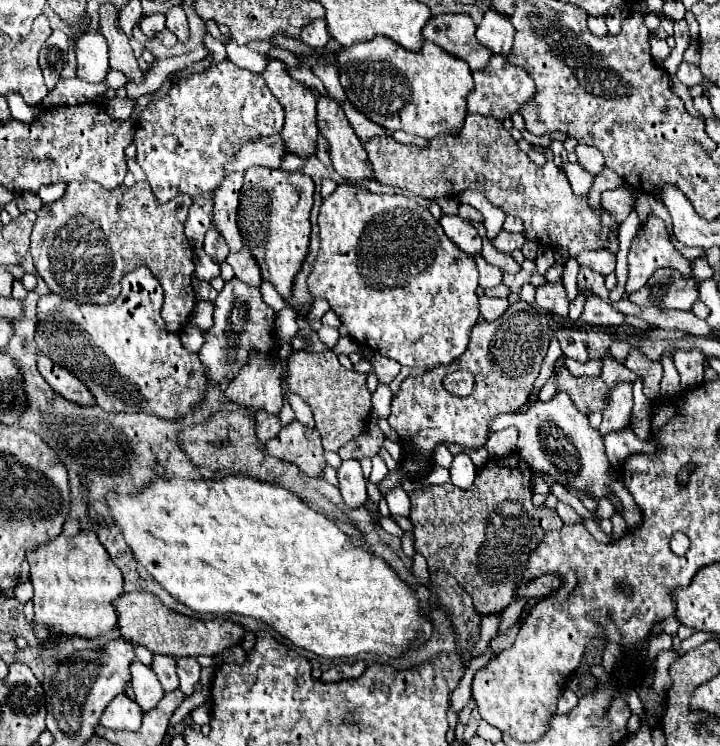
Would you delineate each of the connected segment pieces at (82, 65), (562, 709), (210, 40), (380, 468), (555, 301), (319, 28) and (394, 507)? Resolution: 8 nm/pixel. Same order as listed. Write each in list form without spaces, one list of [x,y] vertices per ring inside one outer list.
[[[84,33],[76,41],[76,77],[88,83],[102,83],[108,65],[108,45],[100,33]]]
[[[564,689],[560,693],[560,699],[558,699],[558,705],[556,705],[556,715],[564,715],[568,711],[572,711],[578,703],[578,697],[570,691],[570,689]]]
[[[210,33],[202,37],[202,43],[204,43],[204,45],[208,43],[208,51],[212,53],[212,59],[210,59],[211,66],[226,59],[226,47],[224,47],[218,39],[214,39]]]
[[[376,455],[376,457],[372,457],[372,475],[370,475],[370,483],[380,483],[380,479],[384,479],[384,475],[388,475],[388,467],[386,467],[386,463]]]
[[[558,279],[554,283],[546,281],[544,285],[536,287],[536,305],[554,313],[554,315],[560,315],[560,317],[566,317],[568,315],[568,297],[566,297],[566,287],[564,287],[564,281]]]
[[[316,19],[312,21],[308,27],[304,27],[302,31],[302,41],[316,51],[316,55],[324,57],[326,55],[326,45],[330,41],[330,35],[328,35],[328,29],[326,29],[326,23],[324,19]]]
[[[396,487],[396,491],[390,491],[384,499],[386,499],[388,507],[390,507],[392,517],[396,517],[396,515],[408,517],[410,515],[410,497],[402,487]]]

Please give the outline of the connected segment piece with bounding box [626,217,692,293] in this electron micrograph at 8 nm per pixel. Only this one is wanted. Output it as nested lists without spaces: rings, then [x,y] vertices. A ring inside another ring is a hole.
[[[650,217],[646,223],[640,225],[638,233],[632,239],[632,247],[630,247],[630,253],[628,253],[628,269],[630,269],[630,273],[628,273],[626,291],[634,293],[640,287],[644,287],[646,281],[652,277],[652,273],[656,269],[662,269],[662,267],[674,269],[674,271],[678,271],[684,277],[692,277],[692,263],[670,243],[664,221],[658,219],[658,217]]]

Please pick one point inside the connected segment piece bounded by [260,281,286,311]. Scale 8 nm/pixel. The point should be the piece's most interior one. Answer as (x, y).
(269, 294)

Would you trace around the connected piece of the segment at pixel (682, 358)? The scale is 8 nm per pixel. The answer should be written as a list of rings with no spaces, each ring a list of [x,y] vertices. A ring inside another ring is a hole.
[[[698,349],[692,351],[676,351],[674,355],[674,365],[680,373],[680,385],[682,389],[692,389],[698,387],[704,381],[704,355]]]

